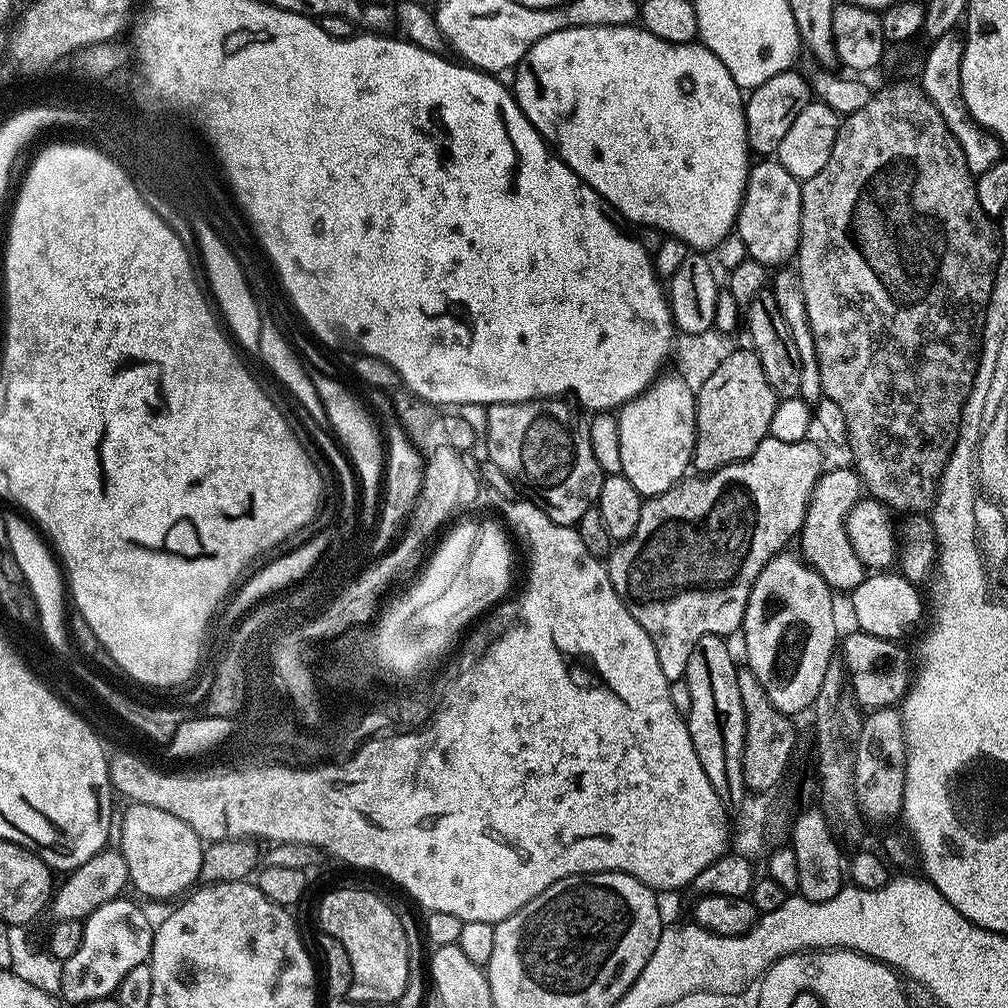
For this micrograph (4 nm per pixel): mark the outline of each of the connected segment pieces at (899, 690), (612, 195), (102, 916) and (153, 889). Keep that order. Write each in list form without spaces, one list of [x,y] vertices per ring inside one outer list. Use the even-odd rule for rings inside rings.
[[[853,630],[840,642],[842,666],[848,681],[848,686],[856,699],[855,703],[866,710],[893,707],[904,696],[914,678],[913,669],[910,670],[910,656],[900,647],[899,643],[870,635],[861,630]]]
[[[640,26],[558,30],[558,34],[550,34],[546,38],[542,38],[542,42],[534,42],[534,46],[525,54],[524,59],[516,65],[514,75],[516,75],[516,88],[514,87],[516,103],[520,105],[521,110],[524,111],[526,118],[531,122],[533,128],[539,130],[540,135],[544,137],[549,145],[555,146],[555,144],[557,144],[557,148],[554,148],[555,155],[559,156],[566,166],[570,166],[570,170],[574,170],[574,174],[578,174],[585,184],[589,184],[609,209],[615,210],[617,213],[620,211],[621,214],[632,223],[632,226],[639,226],[642,224],[654,226],[665,232],[671,239],[682,241],[683,244],[688,245],[689,249],[692,250],[712,250],[723,237],[733,231],[736,223],[736,215],[739,212],[740,201],[744,198],[744,186],[745,182],[748,180],[748,170],[750,167],[750,159],[748,160],[748,156],[750,157],[750,149],[748,147],[748,139],[744,134],[745,97],[742,95],[742,89],[734,82],[734,78],[730,78],[730,70],[726,70],[726,66],[722,66],[722,62],[718,57],[715,56],[709,48],[704,47],[703,43],[671,44],[662,38],[658,38],[654,34],[644,31],[643,27]]]
[[[117,898],[107,900],[98,910],[94,910],[83,921],[84,933],[82,946],[78,946],[74,958],[63,961],[60,972],[60,988],[70,1003],[76,1006],[83,1005],[87,1000],[106,1000],[115,993],[116,987],[134,970],[134,966],[149,963],[152,955],[152,938],[154,935],[153,921],[148,921],[148,916],[132,900]]]
[[[129,803],[127,807],[124,817],[118,820],[118,850],[126,858],[131,887],[152,900],[168,900],[179,892],[187,893],[200,880],[205,849],[200,835],[182,818],[174,818],[174,814],[158,810],[158,806]]]

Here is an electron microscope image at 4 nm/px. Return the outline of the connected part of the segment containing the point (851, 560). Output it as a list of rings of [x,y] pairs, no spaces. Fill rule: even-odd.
[[[851,467],[848,468],[832,468],[820,473],[820,479],[816,482],[816,489],[812,491],[812,497],[808,500],[808,513],[804,515],[804,525],[801,526],[798,533],[799,551],[802,553],[803,559],[811,564],[813,568],[819,572],[820,577],[828,583],[829,588],[839,590],[851,590],[858,587],[866,577],[866,569],[862,563],[851,550],[844,551],[848,548],[848,535],[846,534],[846,520],[850,514],[853,506],[862,498],[862,481]],[[824,544],[828,548],[842,548],[845,552],[840,552],[837,556],[824,557]]]

